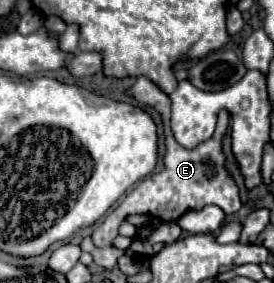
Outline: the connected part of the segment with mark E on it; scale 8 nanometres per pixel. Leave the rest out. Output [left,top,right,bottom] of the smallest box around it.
[93,77,241,247]

